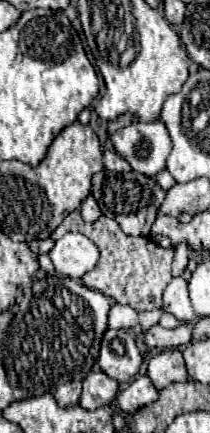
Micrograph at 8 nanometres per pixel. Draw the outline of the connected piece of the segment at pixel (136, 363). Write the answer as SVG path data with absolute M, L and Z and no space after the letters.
M106 330L98 366L116 382L130 382L130 378L134 378L142 366L136 340L126 330Z

